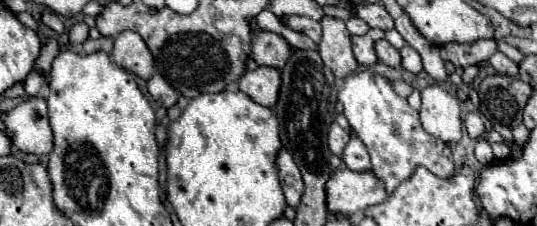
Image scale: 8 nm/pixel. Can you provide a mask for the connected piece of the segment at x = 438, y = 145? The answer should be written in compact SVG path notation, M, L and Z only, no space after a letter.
M360 71L344 79L338 99L344 105L344 115L352 131L368 147L374 173L386 183L386 191L392 193L402 181L406 181L416 165L428 167L438 177L450 177L454 173L454 161L448 143L426 133L418 111L410 109L408 101L398 97L392 83L372 71Z

